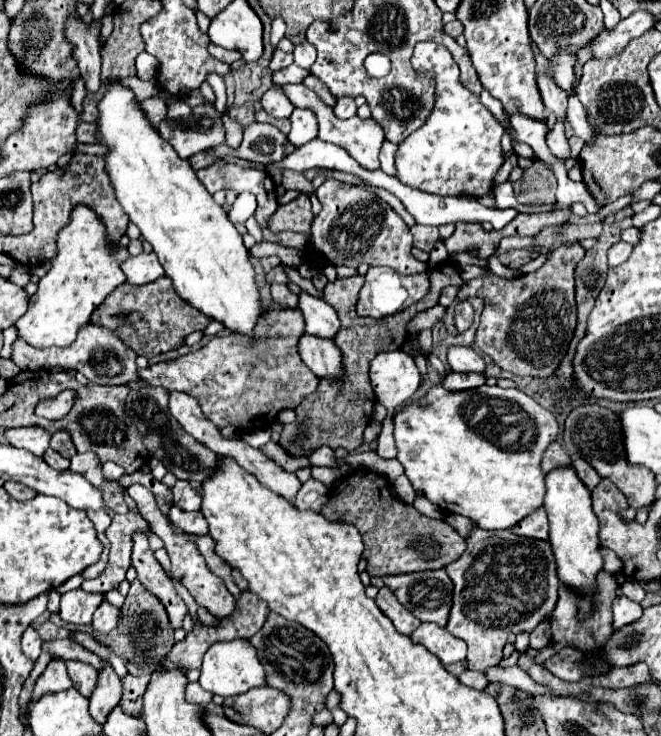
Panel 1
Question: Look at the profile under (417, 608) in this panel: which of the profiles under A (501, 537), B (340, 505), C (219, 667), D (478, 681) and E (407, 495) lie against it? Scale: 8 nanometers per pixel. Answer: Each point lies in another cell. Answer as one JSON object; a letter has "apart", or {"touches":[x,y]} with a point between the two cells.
{"A":{"touches":[451,595]},"B":{"touches":[413,571]},"C":"apart","D":"apart","E":"apart"}

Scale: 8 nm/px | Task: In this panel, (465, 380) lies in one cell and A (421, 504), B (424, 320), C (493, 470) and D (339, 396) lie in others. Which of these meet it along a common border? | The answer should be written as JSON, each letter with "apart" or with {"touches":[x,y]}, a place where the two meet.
{"A":"apart","B":"apart","C":{"touches":[460,390]},"D":"apart"}

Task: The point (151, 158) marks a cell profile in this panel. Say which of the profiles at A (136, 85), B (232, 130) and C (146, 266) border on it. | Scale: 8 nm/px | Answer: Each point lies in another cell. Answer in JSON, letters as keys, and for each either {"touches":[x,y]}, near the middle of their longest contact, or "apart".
{"A":{"touches":[130,89]},"B":"apart","C":{"touches":[159,262]}}

